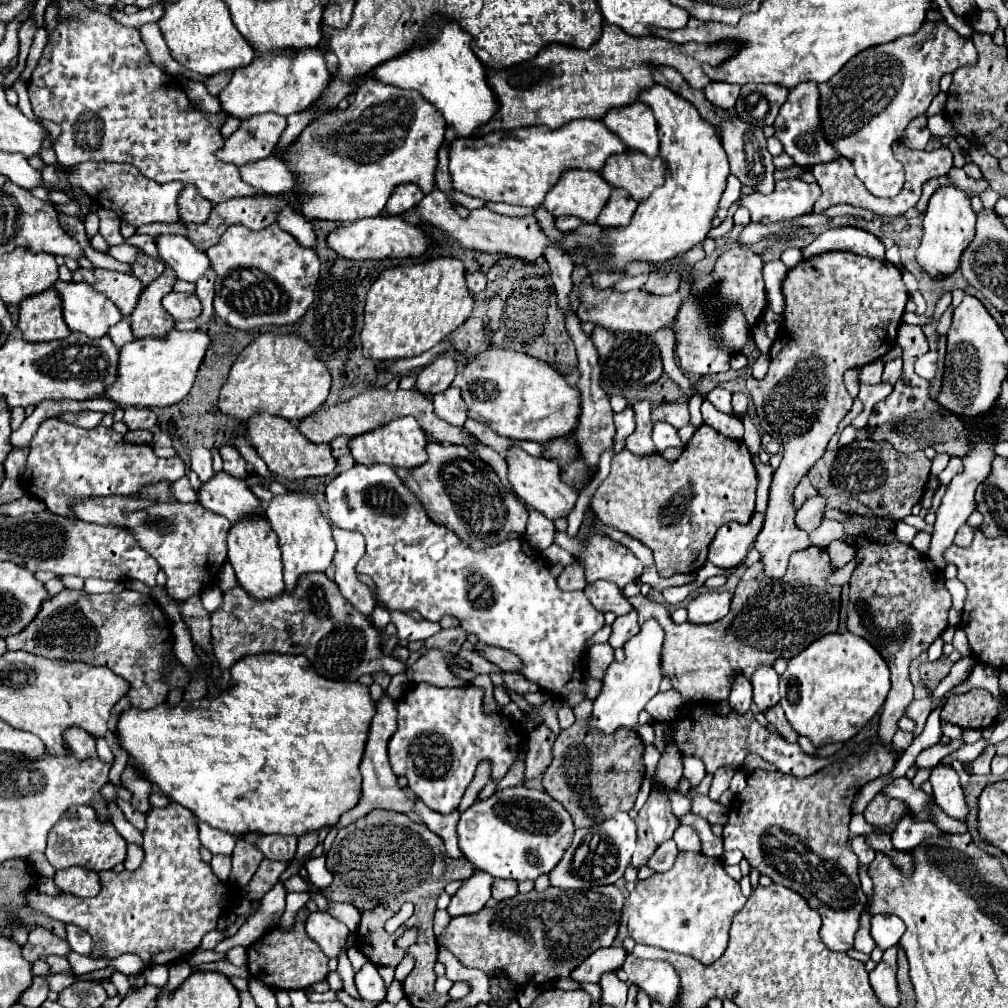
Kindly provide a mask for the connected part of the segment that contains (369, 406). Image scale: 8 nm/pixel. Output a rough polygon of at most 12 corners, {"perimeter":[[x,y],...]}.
{"perimeter":[[367,390],[301,420],[313,444],[361,436],[413,416],[441,444],[467,446],[463,428],[433,414],[415,390]]}

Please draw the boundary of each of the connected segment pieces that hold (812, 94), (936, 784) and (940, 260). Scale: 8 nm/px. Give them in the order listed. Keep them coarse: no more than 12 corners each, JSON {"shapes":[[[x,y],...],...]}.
{"shapes":[[[803,82],[775,120],[775,138],[803,168],[835,160],[819,122],[819,90]],[[935,766],[929,782],[947,816],[965,822],[969,810],[957,772]],[[939,188],[917,264],[935,280],[959,268],[975,234],[969,196]]]}

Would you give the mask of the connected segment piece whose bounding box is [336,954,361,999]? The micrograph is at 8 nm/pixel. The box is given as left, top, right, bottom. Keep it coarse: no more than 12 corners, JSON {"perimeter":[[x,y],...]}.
{"perimeter":[[347,954],[338,958],[336,971],[343,990],[361,999],[353,977],[355,973]]}

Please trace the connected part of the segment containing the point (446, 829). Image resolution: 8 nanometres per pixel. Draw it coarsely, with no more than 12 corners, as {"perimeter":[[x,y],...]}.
{"perimeter":[[417,800],[425,826],[443,838],[451,858],[459,858],[459,812],[437,814]]}

